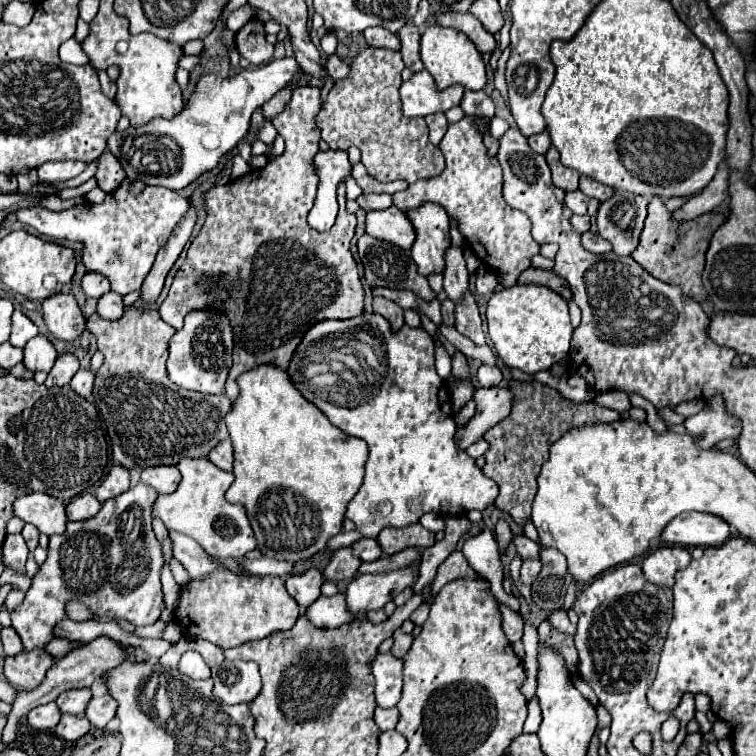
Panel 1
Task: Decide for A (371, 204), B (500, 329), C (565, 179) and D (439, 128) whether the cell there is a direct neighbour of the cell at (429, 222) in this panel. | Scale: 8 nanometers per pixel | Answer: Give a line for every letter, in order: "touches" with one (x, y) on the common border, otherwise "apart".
A: apart
B: apart
C: apart
D: apart

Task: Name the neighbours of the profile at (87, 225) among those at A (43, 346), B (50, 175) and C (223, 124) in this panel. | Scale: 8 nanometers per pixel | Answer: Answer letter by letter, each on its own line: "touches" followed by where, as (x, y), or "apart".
A: apart
B: apart
C: touches (163, 186)

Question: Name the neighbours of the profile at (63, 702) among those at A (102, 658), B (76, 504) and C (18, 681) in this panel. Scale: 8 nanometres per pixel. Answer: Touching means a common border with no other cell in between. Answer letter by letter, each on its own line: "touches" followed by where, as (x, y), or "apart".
A: touches (71, 688)
B: apart
C: apart

